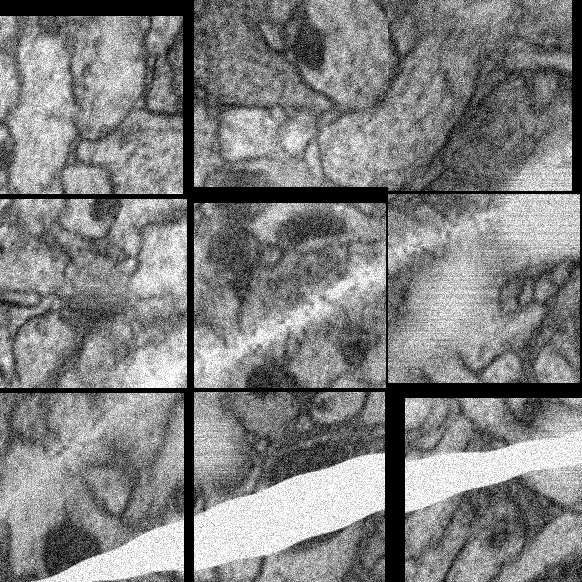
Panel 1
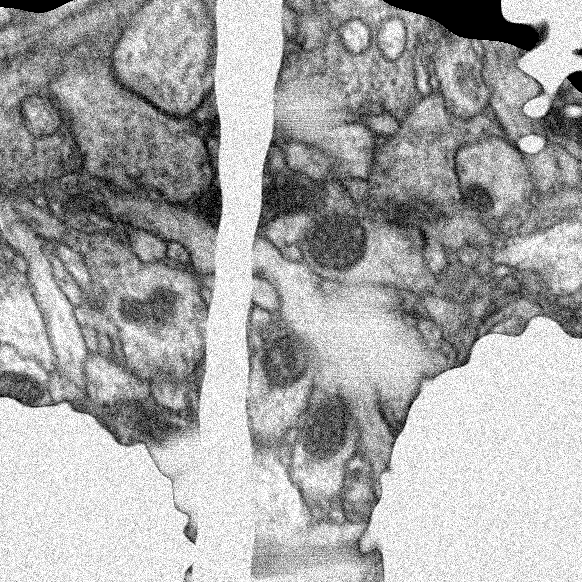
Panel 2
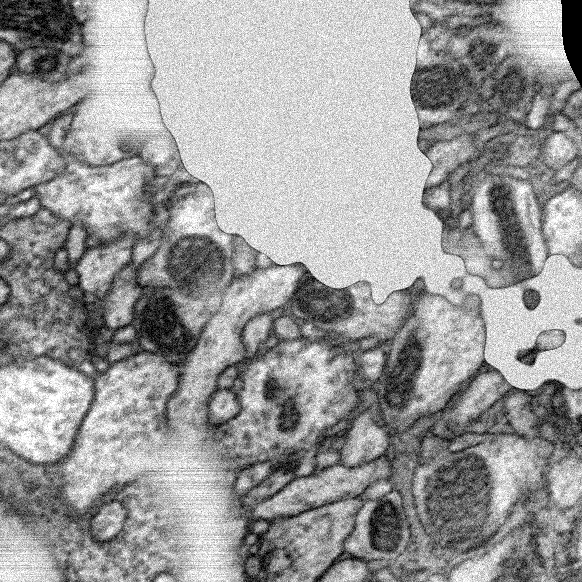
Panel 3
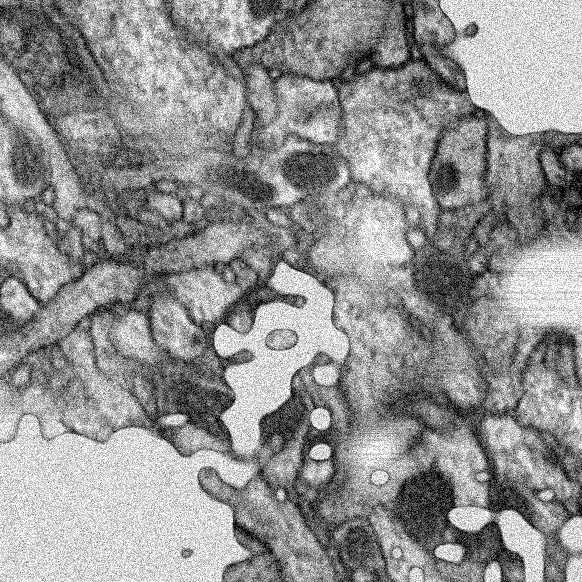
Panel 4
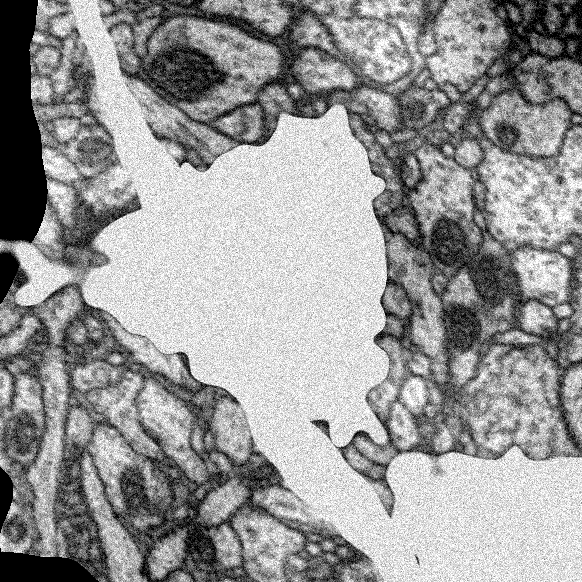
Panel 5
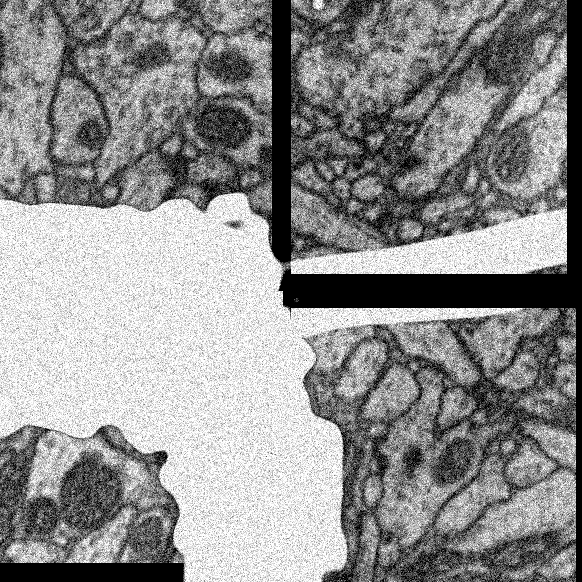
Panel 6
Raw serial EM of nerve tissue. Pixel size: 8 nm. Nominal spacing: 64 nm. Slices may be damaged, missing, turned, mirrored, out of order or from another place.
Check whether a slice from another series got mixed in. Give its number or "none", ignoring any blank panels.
none

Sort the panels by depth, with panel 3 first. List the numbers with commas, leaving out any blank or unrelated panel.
3, 2, 5, 1, 4, 6

